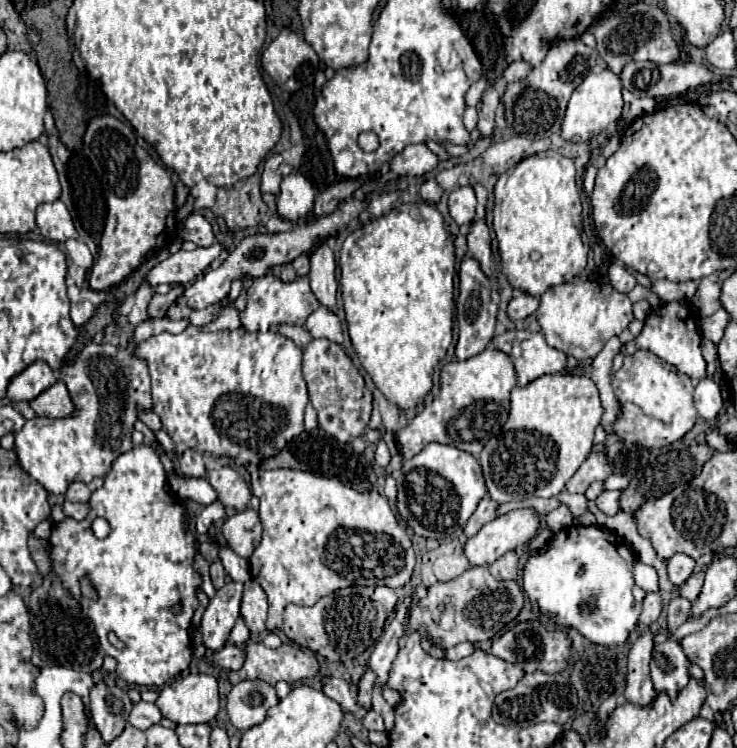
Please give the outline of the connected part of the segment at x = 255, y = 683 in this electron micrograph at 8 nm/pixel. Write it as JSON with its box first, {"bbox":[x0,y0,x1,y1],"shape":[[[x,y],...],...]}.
{"bbox":[227,679,279,731],"shape":[[[261,679],[239,681],[227,695],[227,713],[231,723],[245,731],[253,725],[259,725],[267,711],[277,703],[279,699],[273,685],[267,685]]]}

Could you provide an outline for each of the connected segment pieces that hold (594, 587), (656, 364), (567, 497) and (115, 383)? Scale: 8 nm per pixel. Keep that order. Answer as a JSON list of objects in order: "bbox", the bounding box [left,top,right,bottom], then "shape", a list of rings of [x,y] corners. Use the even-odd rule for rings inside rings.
[{"bbox":[523,525,641,645],"shape":[[[571,525],[553,535],[539,555],[529,557],[523,569],[523,589],[535,613],[549,615],[557,625],[577,629],[591,643],[621,645],[635,629],[641,613],[641,603],[631,593],[635,585],[633,563],[635,555],[615,533],[597,525]],[[579,567],[585,567],[583,575],[577,575]]]},{"bbox":[613,351,695,449],"shape":[[[637,351],[625,357],[623,367],[615,373],[613,391],[621,405],[621,415],[613,423],[615,435],[623,443],[641,445],[647,449],[665,447],[681,439],[695,425],[693,405],[693,381],[687,375],[679,375],[677,369],[649,351]]]},{"bbox":[557,489,587,517],"shape":[[[563,489],[559,495],[557,495],[557,499],[561,501],[561,503],[569,505],[573,517],[581,517],[581,515],[587,513],[587,499],[585,499],[585,495],[571,495],[571,493],[567,493],[566,489]]]},{"bbox":[15,319,171,493],"shape":[[[151,319],[141,323],[135,329],[133,341],[125,343],[125,345],[97,345],[93,341],[89,341],[75,357],[71,363],[63,363],[59,369],[59,377],[65,379],[65,385],[69,385],[71,389],[71,399],[73,399],[73,413],[79,415],[71,415],[65,419],[45,419],[45,417],[35,417],[31,421],[27,421],[23,425],[21,431],[15,433],[15,451],[19,455],[21,467],[23,471],[27,471],[33,479],[37,479],[49,493],[65,493],[67,485],[73,481],[83,481],[89,483],[95,477],[103,477],[109,469],[111,463],[125,451],[131,449],[131,433],[133,433],[133,425],[139,419],[137,411],[149,411],[153,409],[153,401],[151,401],[151,391],[149,391],[149,373],[147,373],[147,365],[145,359],[137,357],[135,349],[141,341],[167,331],[167,323],[171,323],[169,319]]]}]

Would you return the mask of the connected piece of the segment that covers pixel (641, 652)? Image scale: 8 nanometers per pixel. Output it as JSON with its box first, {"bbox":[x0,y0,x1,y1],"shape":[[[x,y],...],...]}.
{"bbox":[625,629,655,705],"shape":[[[643,629],[641,637],[633,643],[629,651],[629,673],[625,699],[635,705],[649,705],[655,697],[653,681],[649,677],[649,659],[653,651],[653,631]]]}

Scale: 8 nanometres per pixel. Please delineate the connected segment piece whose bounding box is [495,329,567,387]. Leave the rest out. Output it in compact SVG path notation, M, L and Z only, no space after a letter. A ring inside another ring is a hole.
M505 331L503 335L495 337L495 349L511 357L521 387L547 373L563 373L567 367L567 355L549 347L541 331Z

